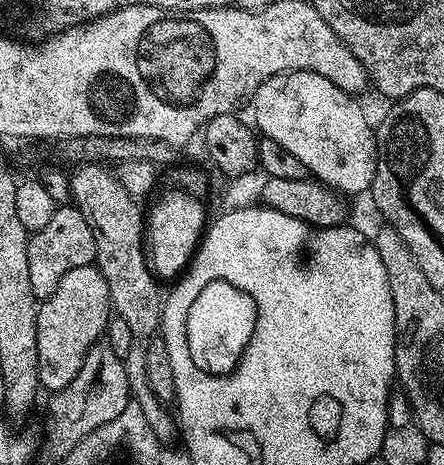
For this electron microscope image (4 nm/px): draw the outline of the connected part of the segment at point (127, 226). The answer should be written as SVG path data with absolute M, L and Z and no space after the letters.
M80 164L77 167L70 174L71 199L97 233L94 265L108 281L112 309L117 315L124 317L126 324L130 324L133 344L130 356L123 359L128 389L138 408L142 408L146 424L150 424L160 443L168 444L175 438L177 441L178 422L173 411L158 396L154 396L154 388L150 388L150 380L146 380L146 348L157 337L162 326L162 290L160 294L156 287L157 275L150 269L150 262L146 257L146 218L143 213L140 215L141 203L123 187L113 171L111 174L107 170L107 165Z

